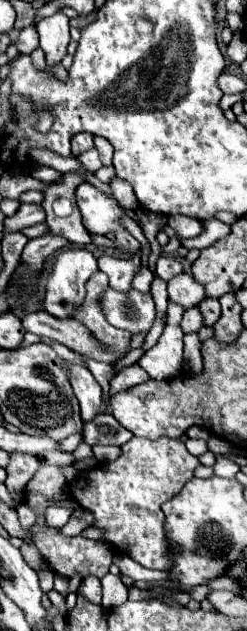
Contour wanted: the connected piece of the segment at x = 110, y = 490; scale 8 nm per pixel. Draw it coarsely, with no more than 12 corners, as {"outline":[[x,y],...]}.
{"outline":[[132,437],[72,495],[106,541],[168,571],[160,505],[200,461],[180,439]]}

